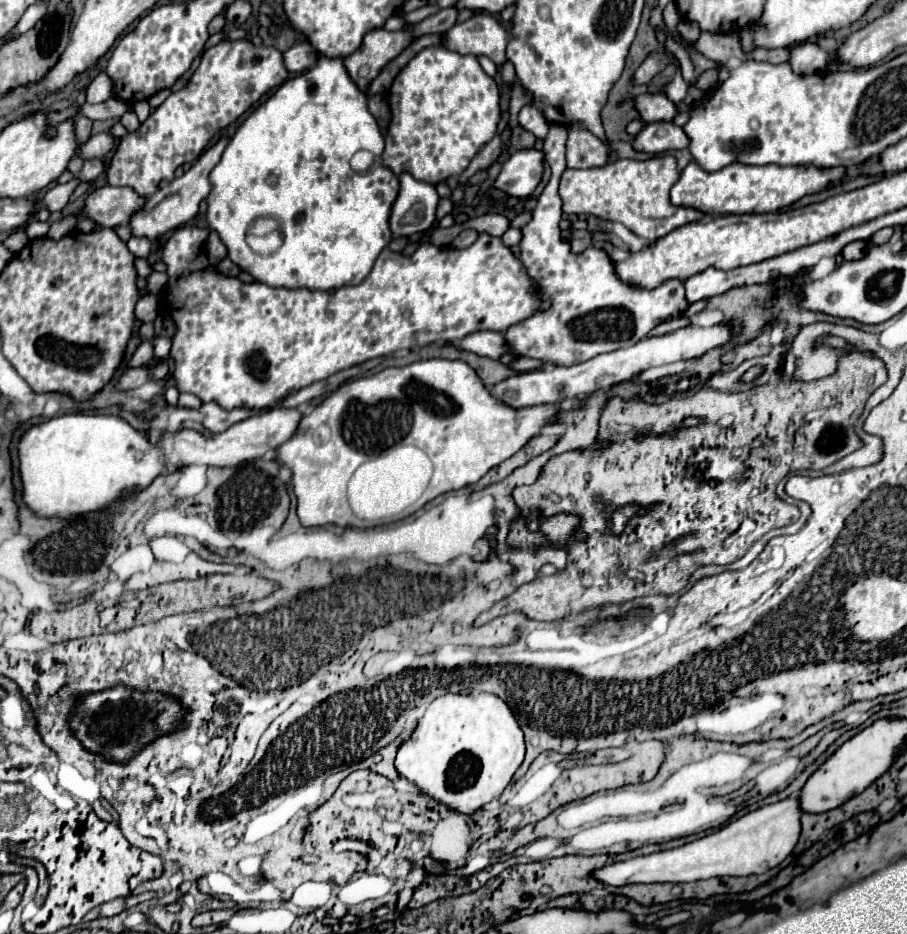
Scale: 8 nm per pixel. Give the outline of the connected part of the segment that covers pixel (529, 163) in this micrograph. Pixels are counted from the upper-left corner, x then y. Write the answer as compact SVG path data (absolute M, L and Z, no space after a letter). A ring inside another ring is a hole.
M517 150L511 158L503 164L493 188L503 190L515 198L529 198L539 182L543 180L545 172L545 156L543 150Z

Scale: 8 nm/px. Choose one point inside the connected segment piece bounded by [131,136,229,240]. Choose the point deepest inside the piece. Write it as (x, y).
(177, 202)

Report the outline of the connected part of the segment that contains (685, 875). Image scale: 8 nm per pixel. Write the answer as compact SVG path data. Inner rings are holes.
M789 796L781 802L757 808L733 822L727 822L717 832L707 834L695 842L683 844L673 850L663 850L657 854L631 858L595 870L593 876L611 886L625 886L635 882L695 882L701 878L715 876L749 876L765 874L767 870L779 866L795 848L801 832L801 804L799 796Z

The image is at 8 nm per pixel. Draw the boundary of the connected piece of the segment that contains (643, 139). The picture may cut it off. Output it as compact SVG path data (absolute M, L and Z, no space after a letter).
M671 122L645 124L633 140L633 148L645 154L663 154L667 150L681 150L689 146L685 132Z

